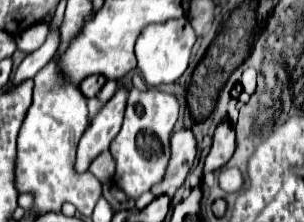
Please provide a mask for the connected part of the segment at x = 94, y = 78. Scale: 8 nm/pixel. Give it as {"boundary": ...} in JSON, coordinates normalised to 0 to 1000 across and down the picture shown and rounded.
{"boundary":[[[293,338],[293,347],[280,347],[273,365],[266,365],[266,410],[273,410],[273,428],[286,428],[286,437],[313,437],[326,410],[332,410],[332,392],[345,383],[345,347],[339,338]]]}

